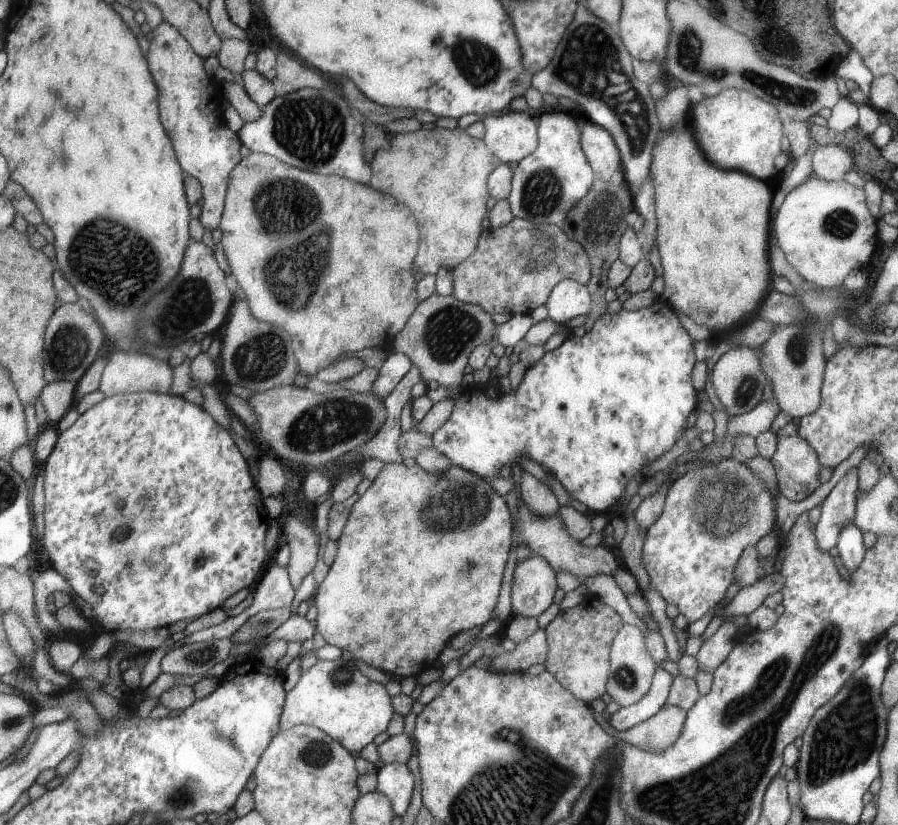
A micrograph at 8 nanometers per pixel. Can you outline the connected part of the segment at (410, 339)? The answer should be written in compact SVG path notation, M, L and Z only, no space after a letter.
M432 294L412 314L406 326L393 338L390 351L404 353L420 367L424 385L436 380L440 385L456 387L462 390L464 368L469 364L469 353L478 345L492 340L496 325L492 315L487 314L480 306L456 300L452 295Z

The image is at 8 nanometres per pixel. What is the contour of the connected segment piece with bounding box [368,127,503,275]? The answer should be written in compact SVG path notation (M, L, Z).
M438 127L434 130L420 129L390 136L390 150L380 150L371 161L372 179L368 186L404 202L410 206L416 218L420 218L420 235L424 242L420 242L420 258L416 258L416 268L422 274L436 275L440 268L454 270L478 249L479 238L483 233L482 220L488 214L486 202L491 196L488 194L490 188L487 187L487 181L491 173L503 163L488 150L483 140L472 138L459 127L454 130Z

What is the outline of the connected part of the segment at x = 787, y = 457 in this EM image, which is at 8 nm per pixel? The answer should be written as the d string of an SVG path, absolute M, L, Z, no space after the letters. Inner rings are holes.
M798 435L780 437L774 456L770 458L770 462L772 462L775 469L778 489L790 501L805 500L810 494L817 491L818 486L821 485L818 476L822 467L819 464L817 453L806 440L803 440Z

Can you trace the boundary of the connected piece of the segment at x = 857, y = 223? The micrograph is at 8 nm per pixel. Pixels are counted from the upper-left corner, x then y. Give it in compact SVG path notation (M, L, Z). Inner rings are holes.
M811 175L786 195L773 226L777 246L790 266L819 289L841 287L854 268L866 268L878 246L876 218L870 214L864 190L844 180L826 181Z

